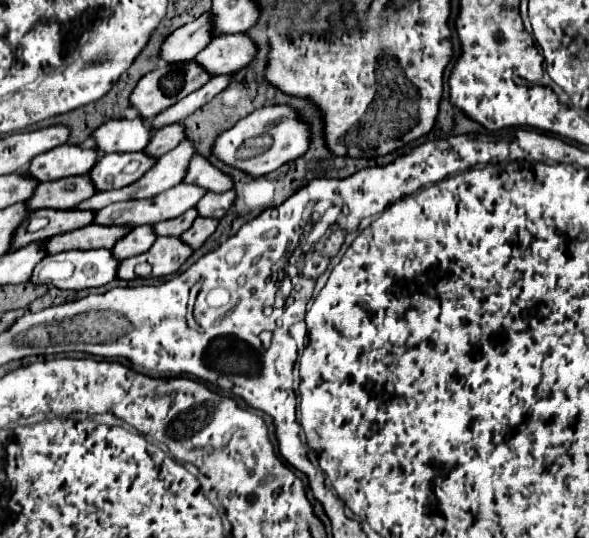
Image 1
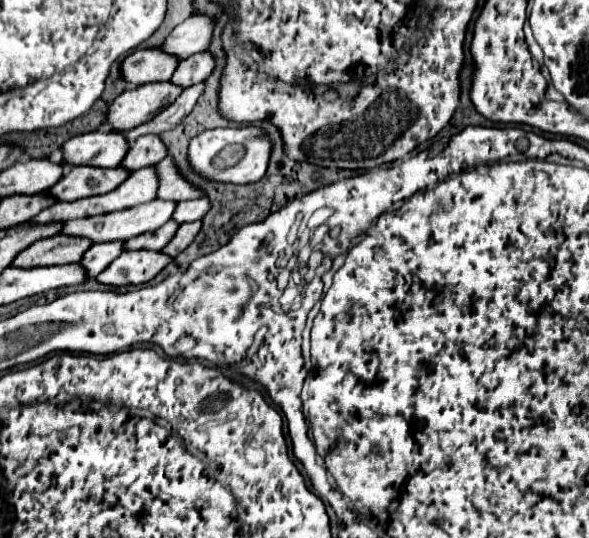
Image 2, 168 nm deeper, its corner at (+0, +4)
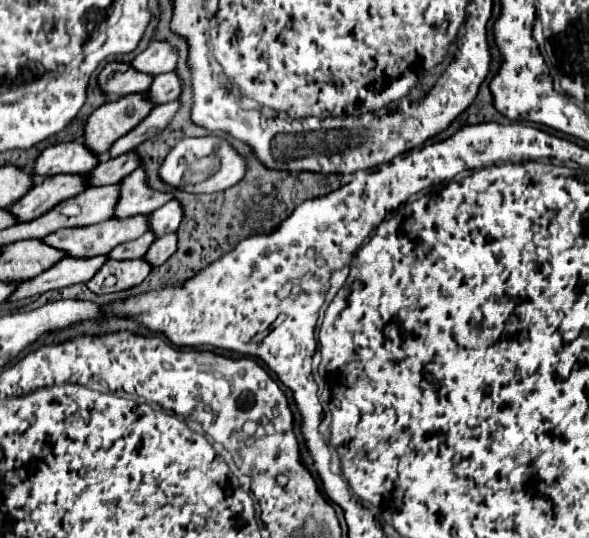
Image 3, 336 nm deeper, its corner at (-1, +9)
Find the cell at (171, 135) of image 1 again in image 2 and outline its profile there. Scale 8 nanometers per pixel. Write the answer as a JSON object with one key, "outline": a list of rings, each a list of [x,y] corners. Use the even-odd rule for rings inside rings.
{"outline":[[[147,134],[129,146],[127,156],[123,158],[121,166],[133,172],[133,170],[157,164],[157,160],[163,160],[165,156],[167,156],[167,148],[161,142],[161,138],[155,134]]]}

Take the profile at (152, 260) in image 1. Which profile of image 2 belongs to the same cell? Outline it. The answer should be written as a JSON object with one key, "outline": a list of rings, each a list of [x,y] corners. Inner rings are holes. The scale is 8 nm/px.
{"outline":[[[123,252],[97,276],[97,282],[105,286],[139,286],[153,280],[169,262],[171,258],[161,252]]]}

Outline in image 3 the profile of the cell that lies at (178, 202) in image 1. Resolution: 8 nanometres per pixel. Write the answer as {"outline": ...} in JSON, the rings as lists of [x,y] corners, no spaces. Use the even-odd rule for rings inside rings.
{"outline":[[[132,215],[126,219],[106,219],[88,227],[64,227],[54,231],[52,235],[44,237],[44,243],[48,243],[50,247],[62,249],[66,251],[66,255],[70,257],[92,257],[92,255],[102,255],[102,253],[110,253],[116,245],[138,239],[142,233],[146,233],[150,229],[150,215]]]}

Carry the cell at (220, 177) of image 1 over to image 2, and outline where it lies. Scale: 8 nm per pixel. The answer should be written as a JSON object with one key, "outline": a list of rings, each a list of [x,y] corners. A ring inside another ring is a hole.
{"outline":[[[171,156],[157,162],[155,172],[159,172],[159,192],[157,192],[159,200],[181,202],[181,200],[195,200],[195,198],[203,196],[203,192],[199,188],[195,188],[183,176],[179,176]]]}

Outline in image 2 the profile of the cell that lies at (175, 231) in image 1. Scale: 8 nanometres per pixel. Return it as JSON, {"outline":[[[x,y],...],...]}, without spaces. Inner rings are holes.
{"outline":[[[169,220],[167,224],[163,224],[163,228],[155,230],[155,232],[145,232],[143,236],[135,236],[131,240],[127,240],[127,244],[123,244],[123,250],[161,250],[177,232],[179,224]]]}

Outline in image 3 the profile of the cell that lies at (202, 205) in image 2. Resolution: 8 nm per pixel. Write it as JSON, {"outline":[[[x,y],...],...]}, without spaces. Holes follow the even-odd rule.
{"outline":[[[172,199],[170,203],[152,213],[152,231],[156,231],[156,237],[178,231],[182,219],[184,219],[184,207],[178,199]]]}

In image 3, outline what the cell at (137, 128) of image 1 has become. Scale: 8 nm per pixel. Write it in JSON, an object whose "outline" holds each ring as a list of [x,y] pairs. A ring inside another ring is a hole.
{"outline":[[[58,143],[40,153],[36,159],[34,175],[58,173],[90,173],[100,163],[100,157],[84,143]]]}

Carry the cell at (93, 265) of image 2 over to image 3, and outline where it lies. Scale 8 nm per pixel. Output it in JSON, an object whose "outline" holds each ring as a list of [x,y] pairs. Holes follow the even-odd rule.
{"outline":[[[96,255],[96,257],[64,257],[60,263],[50,267],[48,271],[40,273],[38,277],[24,281],[10,301],[42,295],[50,289],[62,289],[74,283],[86,283],[90,281],[96,271],[106,263],[108,255]]]}

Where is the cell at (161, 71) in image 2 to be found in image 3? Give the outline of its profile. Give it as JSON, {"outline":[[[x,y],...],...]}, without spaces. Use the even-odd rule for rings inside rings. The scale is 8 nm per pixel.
{"outline":[[[112,61],[112,63],[106,63],[98,81],[106,95],[122,97],[122,95],[130,95],[130,93],[148,91],[154,81],[154,75],[136,71],[136,69],[132,69],[130,63]]]}

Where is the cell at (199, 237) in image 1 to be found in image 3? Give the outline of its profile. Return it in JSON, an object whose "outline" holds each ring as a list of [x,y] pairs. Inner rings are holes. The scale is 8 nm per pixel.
{"outline":[[[168,233],[164,237],[158,237],[156,243],[148,249],[148,255],[146,259],[158,267],[160,263],[164,263],[174,251],[176,251],[176,245],[178,245],[178,233]]]}

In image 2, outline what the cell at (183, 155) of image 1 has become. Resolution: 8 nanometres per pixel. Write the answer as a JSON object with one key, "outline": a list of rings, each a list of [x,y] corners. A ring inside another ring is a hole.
{"outline":[[[149,166],[149,168],[141,168],[137,172],[131,172],[131,176],[123,184],[119,184],[119,188],[115,188],[111,194],[91,196],[91,198],[75,200],[75,202],[57,202],[51,208],[45,208],[43,212],[39,212],[35,216],[35,220],[29,220],[29,224],[51,224],[51,222],[65,224],[67,220],[75,220],[75,218],[83,218],[83,216],[97,216],[97,214],[127,210],[127,208],[145,204],[147,200],[153,200],[155,194],[157,194],[157,174],[155,174],[153,166]]]}

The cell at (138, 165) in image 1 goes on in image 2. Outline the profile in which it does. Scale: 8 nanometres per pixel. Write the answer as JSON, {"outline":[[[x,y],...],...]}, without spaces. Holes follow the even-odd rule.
{"outline":[[[75,166],[65,170],[61,180],[49,188],[49,196],[57,202],[73,202],[97,194],[107,194],[117,188],[129,172],[125,168],[91,168],[91,166]]]}

